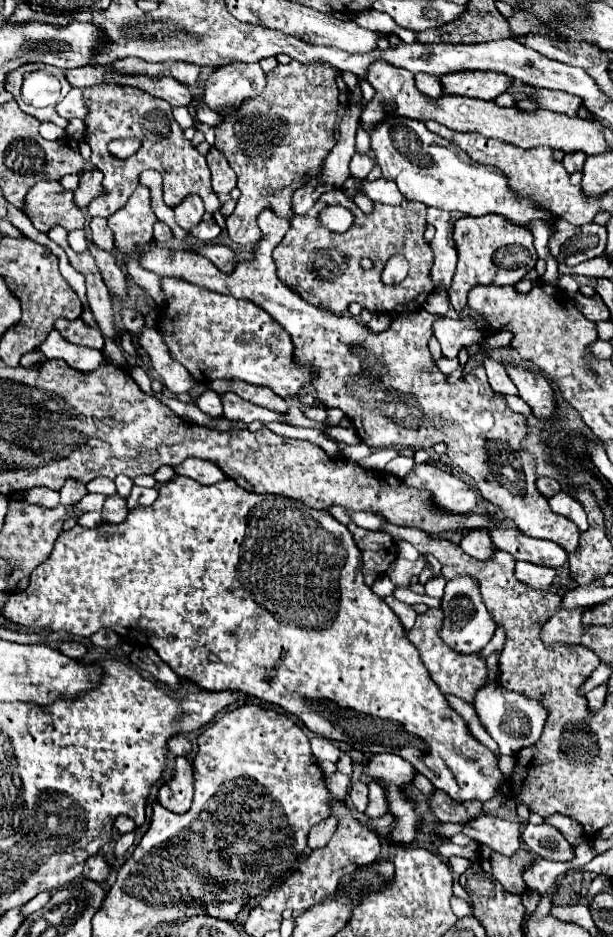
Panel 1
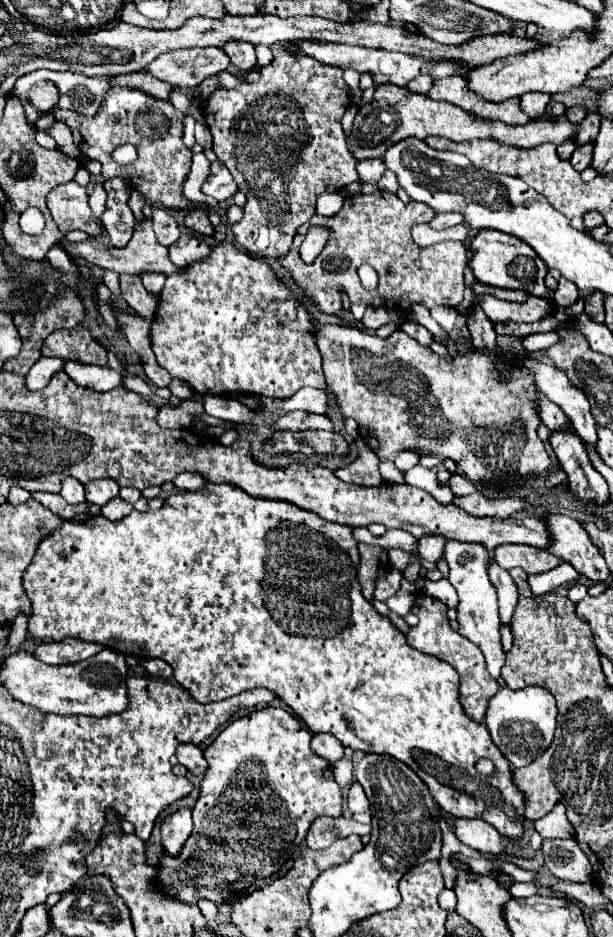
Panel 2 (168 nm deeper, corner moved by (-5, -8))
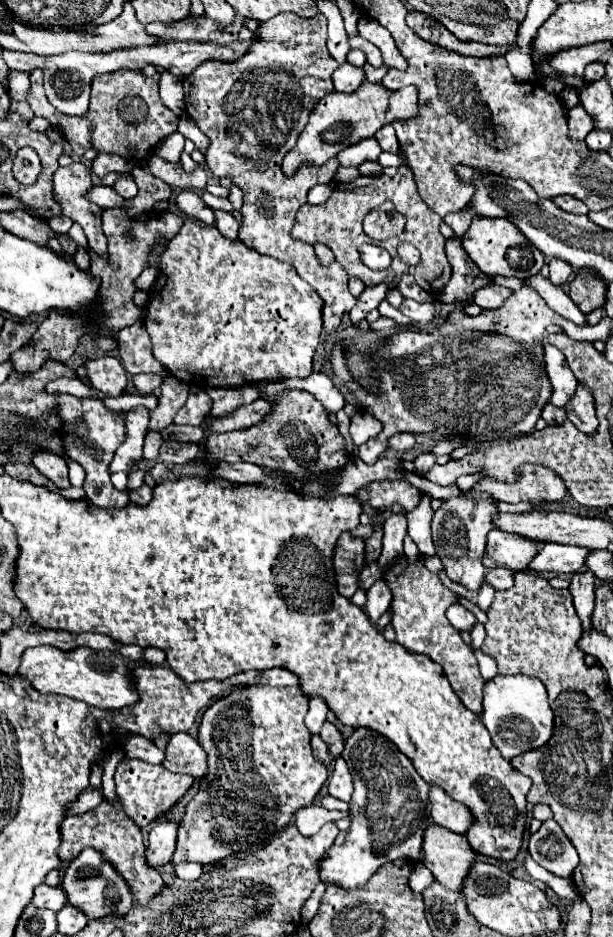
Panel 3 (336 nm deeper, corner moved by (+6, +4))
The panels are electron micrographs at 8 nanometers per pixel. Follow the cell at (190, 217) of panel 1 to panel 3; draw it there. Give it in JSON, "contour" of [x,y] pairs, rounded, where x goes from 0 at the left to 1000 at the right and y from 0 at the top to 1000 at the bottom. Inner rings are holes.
{"contour":[[[295,203],[285,211],[289,216],[289,222],[295,226],[302,226],[305,231],[331,237],[334,241],[351,241],[351,231],[347,231],[347,224],[328,213],[325,207],[312,205],[312,203]]]}

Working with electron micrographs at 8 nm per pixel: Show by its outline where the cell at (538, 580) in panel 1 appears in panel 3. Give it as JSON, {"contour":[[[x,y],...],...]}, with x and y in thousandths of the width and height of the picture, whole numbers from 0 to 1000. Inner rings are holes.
{"contour":[[[886,581],[879,585],[879,591],[866,598],[860,604],[866,610],[945,610],[954,602],[958,585],[945,583],[918,583],[918,581]]]}

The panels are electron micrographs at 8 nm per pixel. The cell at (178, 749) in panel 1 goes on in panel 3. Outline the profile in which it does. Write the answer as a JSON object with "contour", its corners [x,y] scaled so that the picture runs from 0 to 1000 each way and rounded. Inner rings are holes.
{"contour":[[[289,781],[272,794],[266,818],[279,824],[328,830],[338,824],[338,807],[315,785],[305,781]]]}

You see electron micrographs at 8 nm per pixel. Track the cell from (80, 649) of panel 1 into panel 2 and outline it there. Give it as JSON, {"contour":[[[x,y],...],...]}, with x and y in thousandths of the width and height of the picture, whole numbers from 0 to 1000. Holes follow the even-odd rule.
{"contour":[[[108,681],[98,685],[65,687],[55,694],[55,700],[75,709],[121,709],[160,698],[166,692],[170,692],[166,687],[147,687],[147,685]]]}

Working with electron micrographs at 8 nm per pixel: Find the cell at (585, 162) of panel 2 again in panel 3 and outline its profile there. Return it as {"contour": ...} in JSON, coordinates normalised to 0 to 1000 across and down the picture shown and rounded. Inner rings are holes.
{"contour":[[[945,111],[925,120],[928,124],[928,145],[931,149],[954,149],[954,145],[967,139],[967,128],[954,122],[954,115]]]}

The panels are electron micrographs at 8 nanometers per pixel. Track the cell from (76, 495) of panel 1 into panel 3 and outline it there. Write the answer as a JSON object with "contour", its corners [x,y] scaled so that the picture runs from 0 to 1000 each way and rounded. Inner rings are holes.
{"contour":[[[64,482],[64,487],[57,487],[57,499],[70,508],[77,508],[93,521],[113,521],[116,519],[106,491],[90,487],[86,482]]]}

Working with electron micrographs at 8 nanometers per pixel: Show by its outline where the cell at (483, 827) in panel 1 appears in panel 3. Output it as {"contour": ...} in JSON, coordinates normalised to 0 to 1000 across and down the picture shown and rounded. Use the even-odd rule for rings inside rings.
{"contour":[[[703,839],[700,856],[703,856],[703,871],[706,871],[710,879],[716,879],[736,888],[762,890],[762,886],[775,877],[768,864],[759,862],[759,858],[736,854],[719,841]]]}

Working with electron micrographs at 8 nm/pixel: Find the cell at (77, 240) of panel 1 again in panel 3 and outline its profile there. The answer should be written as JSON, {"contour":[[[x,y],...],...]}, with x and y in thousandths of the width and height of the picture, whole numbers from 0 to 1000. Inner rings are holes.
{"contour":[[[86,231],[80,235],[80,241],[86,241],[86,245],[96,248],[96,250],[109,250],[116,245],[116,241],[119,241],[119,235],[106,233],[106,231]]]}

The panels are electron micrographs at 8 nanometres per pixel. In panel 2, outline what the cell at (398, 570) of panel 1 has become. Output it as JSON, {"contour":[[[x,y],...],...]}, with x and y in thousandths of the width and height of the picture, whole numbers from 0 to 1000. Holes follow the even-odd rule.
{"contour":[[[656,619],[656,628],[639,638],[630,640],[630,647],[649,657],[662,657],[675,645],[675,638],[679,638],[679,625],[666,619]]]}

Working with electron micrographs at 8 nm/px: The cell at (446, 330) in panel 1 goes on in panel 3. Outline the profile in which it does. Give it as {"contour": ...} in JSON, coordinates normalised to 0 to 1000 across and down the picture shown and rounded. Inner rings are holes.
{"contour":[[[657,295],[648,309],[657,314],[657,318],[670,318],[670,320],[680,320],[680,322],[700,322],[703,320],[703,314],[690,312],[690,307],[684,307],[677,303],[674,295]]]}

